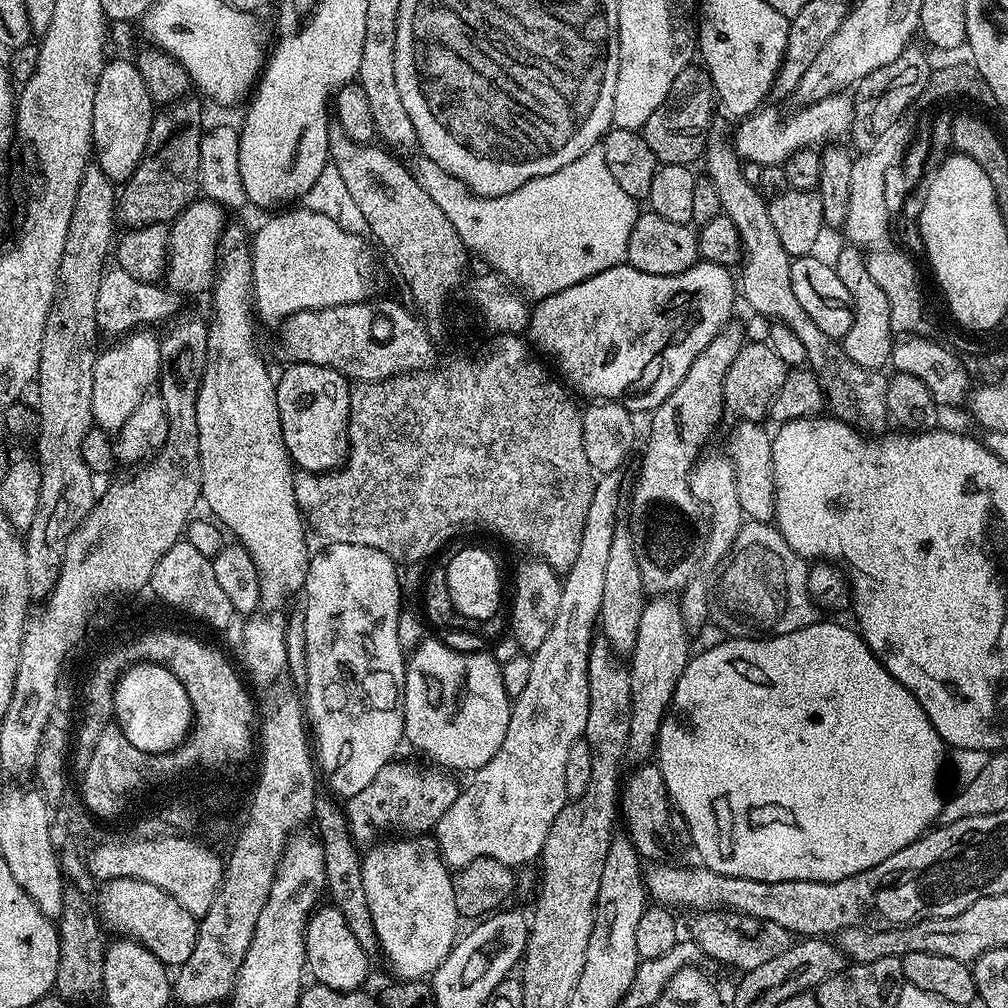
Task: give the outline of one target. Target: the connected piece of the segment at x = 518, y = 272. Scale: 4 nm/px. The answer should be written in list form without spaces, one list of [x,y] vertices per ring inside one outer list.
[[[603,147],[586,150],[586,154],[574,158],[570,166],[562,166],[562,170],[554,170],[554,174],[534,178],[518,186],[518,190],[510,190],[510,194],[501,196],[469,194],[462,181],[446,174],[438,162],[427,158],[420,158],[416,165],[412,164],[410,171],[420,185],[432,193],[434,202],[442,206],[446,218],[454,222],[454,230],[458,230],[458,238],[462,238],[469,253],[476,255],[477,252],[488,263],[486,265],[491,271],[503,275],[525,297],[539,298],[558,294],[628,259],[630,230],[634,230],[638,202],[630,198],[630,194],[626,194],[618,182],[614,182],[614,174],[610,174],[610,166],[606,166]]]

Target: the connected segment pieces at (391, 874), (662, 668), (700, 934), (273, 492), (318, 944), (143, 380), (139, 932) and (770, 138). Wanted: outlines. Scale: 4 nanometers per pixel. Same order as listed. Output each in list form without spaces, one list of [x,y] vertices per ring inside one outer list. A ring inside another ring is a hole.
[[[396,839],[400,840],[373,843],[363,853],[362,890],[366,890],[376,943],[392,967],[393,977],[397,981],[424,980],[448,957],[458,939],[456,923],[462,917],[454,906],[454,876],[439,855],[420,856],[419,839]]]
[[[672,598],[649,599],[642,610],[638,642],[634,642],[634,650],[627,665],[630,674],[629,761],[644,762],[655,753],[660,724],[668,715],[678,678],[682,678],[689,659],[690,629],[682,622],[679,603]]]
[[[700,910],[692,920],[690,939],[700,947],[701,953],[732,968],[740,968],[741,973],[754,970],[754,966],[762,966],[770,962],[770,958],[778,958],[778,954],[786,954],[794,943],[793,933],[774,922],[766,922],[762,918],[750,918],[750,914],[742,914],[731,910]]]
[[[229,223],[224,229],[220,239],[218,271],[210,289],[211,296],[212,320],[210,316],[207,321],[206,366],[197,400],[198,455],[202,466],[201,497],[204,504],[208,503],[209,510],[213,512],[211,515],[229,533],[232,531],[236,535],[233,537],[248,551],[250,558],[254,558],[254,566],[260,579],[260,600],[259,610],[243,621],[244,660],[248,663],[253,678],[261,680],[264,686],[268,686],[279,681],[285,675],[288,666],[284,603],[287,602],[288,596],[294,595],[295,592],[297,595],[306,582],[310,559],[309,533],[306,531],[304,513],[301,512],[294,494],[297,473],[294,471],[292,459],[288,457],[286,442],[282,438],[276,380],[268,373],[263,358],[256,353],[256,336],[252,333],[252,320],[254,321],[252,250],[249,233],[244,233],[244,228],[240,224]]]
[[[335,906],[317,907],[308,917],[304,931],[304,959],[307,971],[315,983],[330,986],[330,990],[354,992],[365,987],[368,980],[369,953],[358,946],[358,938],[350,934],[350,926],[342,918]]]
[[[132,330],[113,348],[101,351],[94,362],[92,387],[92,419],[97,429],[109,434],[120,431],[121,426],[134,414],[138,402],[157,387],[160,378],[160,341],[144,330]]]
[[[128,878],[105,880],[99,885],[99,888],[98,915],[103,927],[109,933],[116,932],[112,934],[120,938],[137,940],[142,946],[146,946],[146,950],[150,950],[150,954],[157,956],[166,966],[179,966],[186,962],[186,958],[190,958],[196,941],[197,917],[192,916],[182,906],[178,906],[176,899],[170,894],[166,894],[166,890],[162,890],[158,886],[150,886],[150,882],[138,882]]]
[[[833,94],[816,100],[813,104],[805,104],[799,110],[801,112],[792,112],[785,120],[780,120],[780,116],[771,106],[765,106],[758,112],[753,112],[752,115],[743,117],[739,121],[740,124],[734,128],[734,143],[736,153],[739,154],[741,161],[758,162],[759,164],[783,164],[789,160],[792,155],[803,148],[819,149],[821,146],[832,146],[849,135],[852,131],[852,110],[854,100],[848,94]]]

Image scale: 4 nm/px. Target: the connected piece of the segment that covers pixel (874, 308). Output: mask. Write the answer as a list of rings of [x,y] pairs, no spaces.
[[[847,247],[837,254],[836,260],[834,259],[838,279],[842,286],[846,286],[854,306],[854,322],[847,334],[842,337],[842,343],[850,362],[858,362],[858,366],[863,368],[884,370],[889,367],[894,343],[894,333],[890,326],[890,302],[886,302],[886,294],[882,294],[878,282],[870,278],[865,253],[859,247]]]

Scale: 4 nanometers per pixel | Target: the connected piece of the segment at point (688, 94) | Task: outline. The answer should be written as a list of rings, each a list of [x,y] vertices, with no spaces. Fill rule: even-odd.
[[[690,66],[674,78],[674,86],[670,86],[670,94],[666,94],[666,102],[646,118],[642,135],[646,146],[655,154],[660,164],[695,165],[704,155],[704,147],[708,144],[708,129],[712,127],[714,113],[714,89],[707,68]]]

